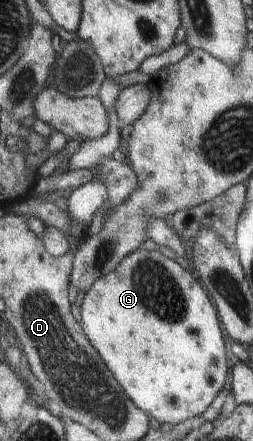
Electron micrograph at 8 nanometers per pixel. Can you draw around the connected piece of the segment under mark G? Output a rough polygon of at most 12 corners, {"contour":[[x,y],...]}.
{"contour":[[128,254],[78,301],[159,423],[203,414],[229,366],[193,273]]}

